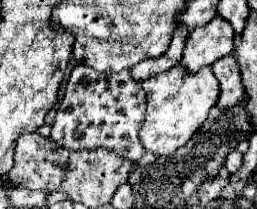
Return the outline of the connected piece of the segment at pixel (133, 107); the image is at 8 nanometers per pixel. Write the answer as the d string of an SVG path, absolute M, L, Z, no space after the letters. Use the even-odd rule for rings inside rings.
M75 66L69 74L63 100L51 128L51 138L69 150L97 150L105 148L129 158L137 164L145 148L139 142L139 130L145 120L145 90L131 78L129 70L97 72L89 66Z

